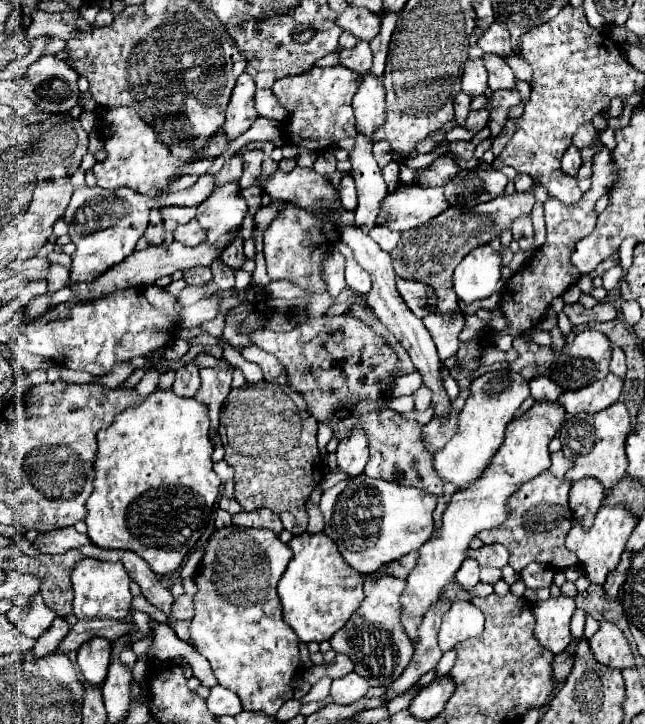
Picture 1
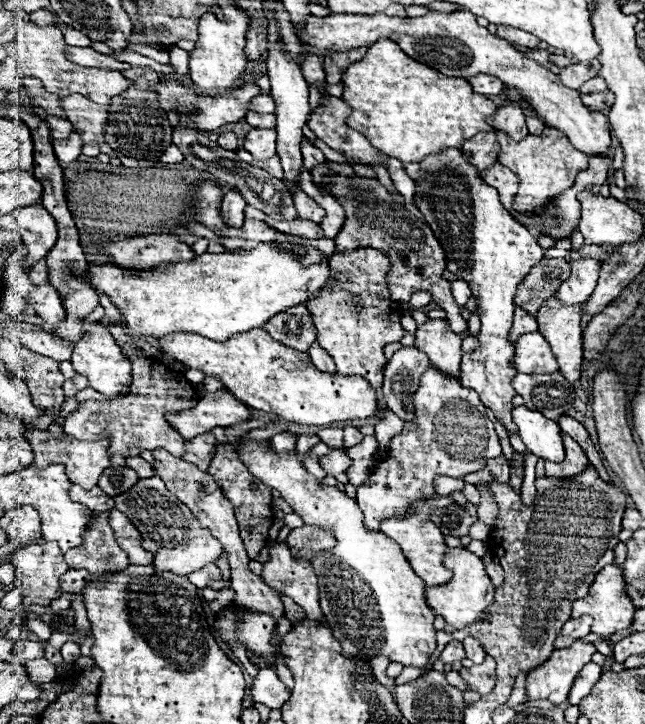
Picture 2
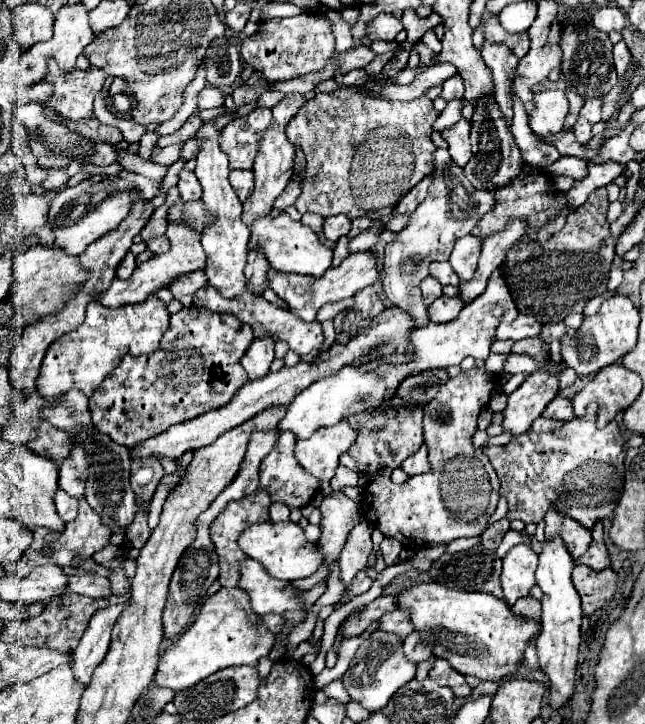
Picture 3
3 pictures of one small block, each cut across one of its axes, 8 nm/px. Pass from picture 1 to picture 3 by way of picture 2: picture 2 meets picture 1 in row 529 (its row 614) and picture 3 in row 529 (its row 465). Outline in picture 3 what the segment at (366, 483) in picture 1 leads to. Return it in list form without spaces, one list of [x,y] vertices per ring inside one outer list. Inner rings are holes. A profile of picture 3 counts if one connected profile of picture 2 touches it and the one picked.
[[[294,522],[252,524],[250,528],[246,528],[240,534],[238,546],[240,546],[242,552],[246,552],[248,558],[258,560],[268,574],[272,574],[274,578],[284,580],[284,582],[312,576],[322,562],[322,554],[318,552],[316,544],[308,542],[306,536],[304,536],[304,530]]]

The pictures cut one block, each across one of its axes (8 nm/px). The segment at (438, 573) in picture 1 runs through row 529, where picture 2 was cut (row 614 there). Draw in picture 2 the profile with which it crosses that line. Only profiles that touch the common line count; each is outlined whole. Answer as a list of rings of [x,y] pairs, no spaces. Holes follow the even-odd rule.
[[[450,548],[444,554],[444,566],[454,572],[452,580],[440,588],[426,588],[426,602],[428,606],[440,614],[448,624],[452,624],[456,630],[462,630],[466,626],[476,624],[478,620],[484,620],[484,612],[488,606],[494,604],[494,584],[490,576],[484,570],[482,558],[468,552],[466,548]]]

